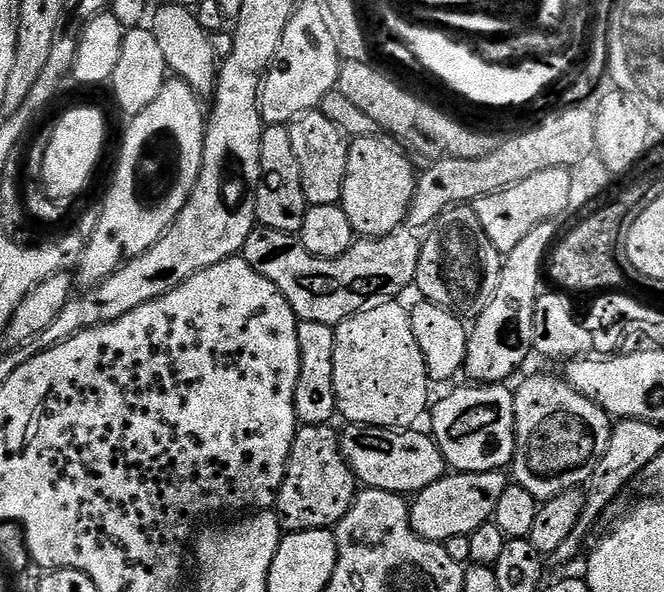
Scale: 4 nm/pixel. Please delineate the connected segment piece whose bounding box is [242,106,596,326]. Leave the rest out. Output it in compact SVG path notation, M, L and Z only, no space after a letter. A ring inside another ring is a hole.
M564 106L561 112L552 112L541 124L533 126L529 132L521 136L512 136L501 139L498 150L486 154L482 158L450 158L445 156L437 159L425 172L421 171L418 176L416 193L412 199L412 205L408 208L406 218L397 226L389 236L378 236L375 238L360 238L353 243L346 254L338 258L318 258L306 250L299 239L291 232L282 230L270 230L258 226L246 238L242 259L258 274L262 274L290 302L297 321L309 320L310 322L322 322L323 324L337 325L346 318L358 314L362 310L370 310L374 306L393 303L407 288L413 287L418 270L418 258L422 254L422 246L426 242L429 231L436 223L436 217L441 216L453 206L463 205L465 202L474 202L480 196L489 196L495 192L506 190L542 170L551 168L573 169L575 164L582 162L582 158L595 153L596 150L596 114L588 106Z

